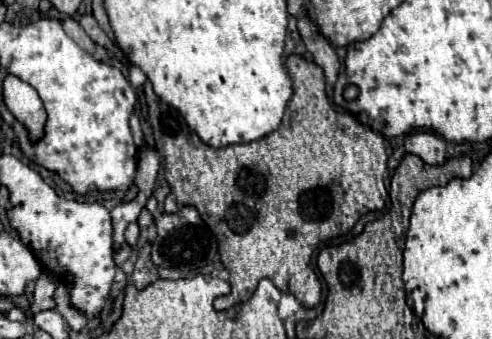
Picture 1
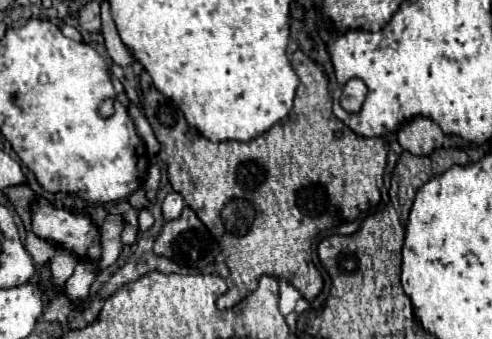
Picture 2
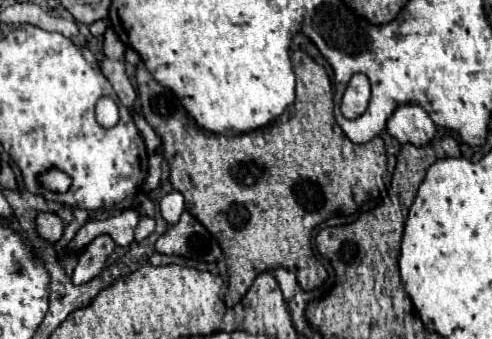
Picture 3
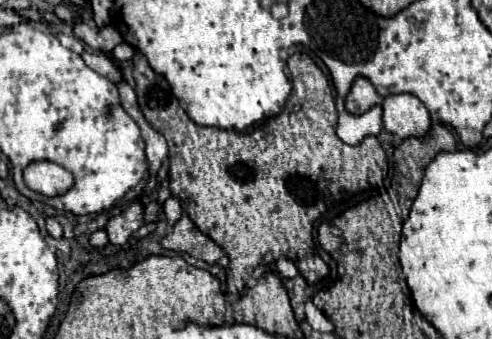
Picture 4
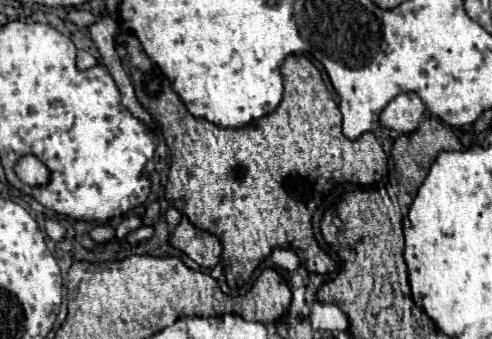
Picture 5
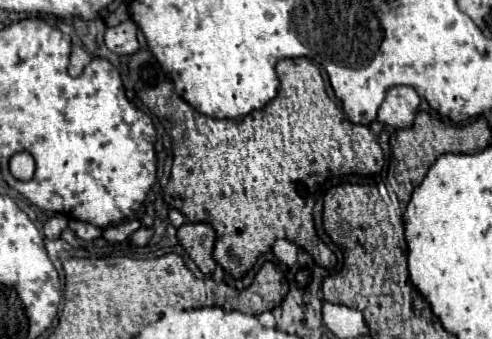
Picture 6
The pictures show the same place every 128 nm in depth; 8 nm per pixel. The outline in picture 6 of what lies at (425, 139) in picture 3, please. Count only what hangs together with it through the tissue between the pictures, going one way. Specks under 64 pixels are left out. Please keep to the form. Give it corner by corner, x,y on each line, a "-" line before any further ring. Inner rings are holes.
396,86
386,92
386,98
378,110
378,122
392,128
410,128
420,106
420,96
410,86

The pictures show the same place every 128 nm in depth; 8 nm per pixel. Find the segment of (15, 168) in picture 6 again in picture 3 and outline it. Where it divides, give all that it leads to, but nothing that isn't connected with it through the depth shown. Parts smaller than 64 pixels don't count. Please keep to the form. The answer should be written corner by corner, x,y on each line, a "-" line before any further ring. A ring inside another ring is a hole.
52,168
46,174
38,176
38,181
44,188
58,193
66,192
70,188
70,182
72,182
64,172
60,172
56,168

